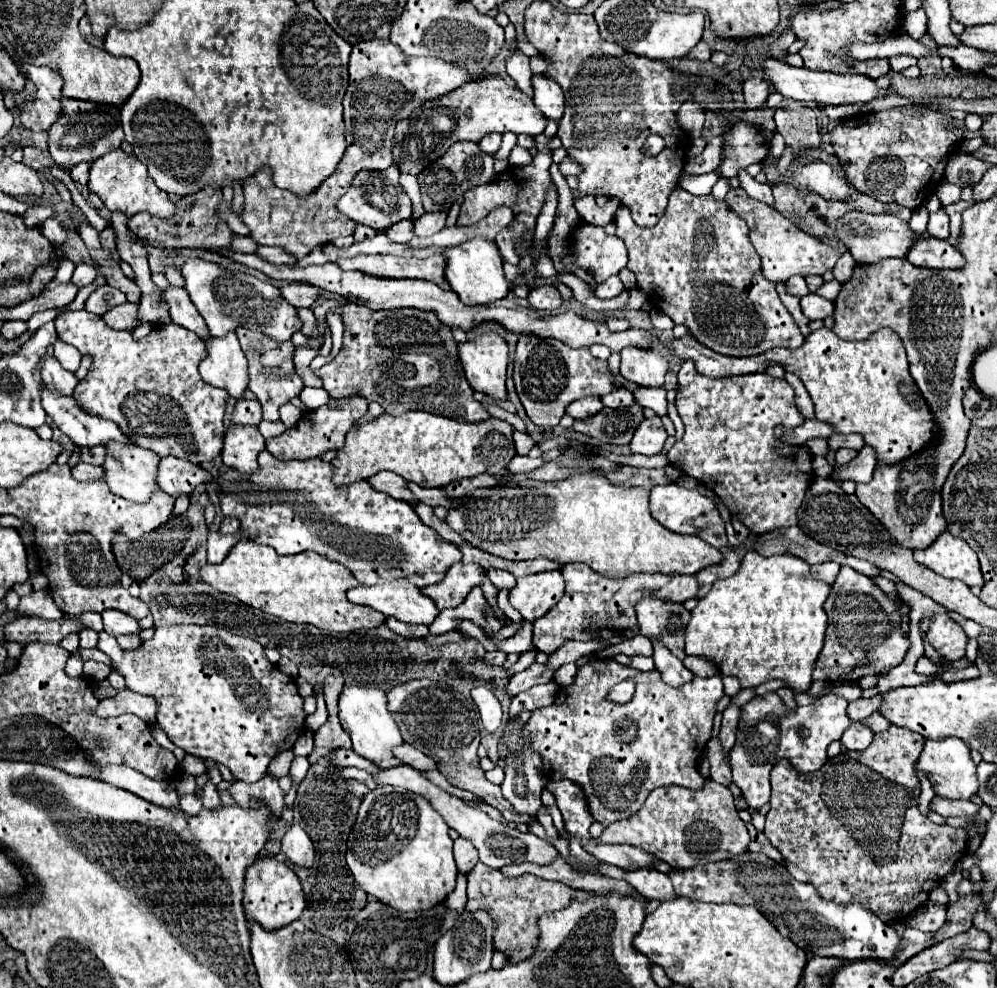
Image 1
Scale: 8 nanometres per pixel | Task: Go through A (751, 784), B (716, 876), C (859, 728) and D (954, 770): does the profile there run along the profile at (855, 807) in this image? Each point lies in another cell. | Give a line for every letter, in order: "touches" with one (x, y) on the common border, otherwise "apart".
A: touches (794, 770)
B: touches (832, 899)
C: touches (861, 750)
D: touches (919, 754)

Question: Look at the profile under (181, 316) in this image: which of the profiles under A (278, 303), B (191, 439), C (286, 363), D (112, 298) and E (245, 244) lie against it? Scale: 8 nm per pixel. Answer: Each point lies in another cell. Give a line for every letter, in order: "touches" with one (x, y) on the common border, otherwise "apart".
A: touches (198, 311)
B: touches (188, 330)
C: apart
D: apart
E: apart

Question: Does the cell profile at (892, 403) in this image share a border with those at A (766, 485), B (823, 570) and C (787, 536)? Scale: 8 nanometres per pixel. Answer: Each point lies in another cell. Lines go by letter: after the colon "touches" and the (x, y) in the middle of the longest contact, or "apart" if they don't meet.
A: touches (719, 377)
B: apart
C: apart

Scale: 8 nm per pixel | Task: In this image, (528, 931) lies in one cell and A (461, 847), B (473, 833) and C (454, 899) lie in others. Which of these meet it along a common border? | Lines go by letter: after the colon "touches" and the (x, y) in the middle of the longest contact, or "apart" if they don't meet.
A: touches (473, 868)
B: touches (488, 865)
C: touches (466, 893)

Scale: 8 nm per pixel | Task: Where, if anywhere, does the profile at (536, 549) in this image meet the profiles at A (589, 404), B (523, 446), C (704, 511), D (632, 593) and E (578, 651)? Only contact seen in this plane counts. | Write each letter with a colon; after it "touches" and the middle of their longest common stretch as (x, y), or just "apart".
A: apart
B: apart
C: touches (673, 530)
D: touches (628, 575)
E: apart

